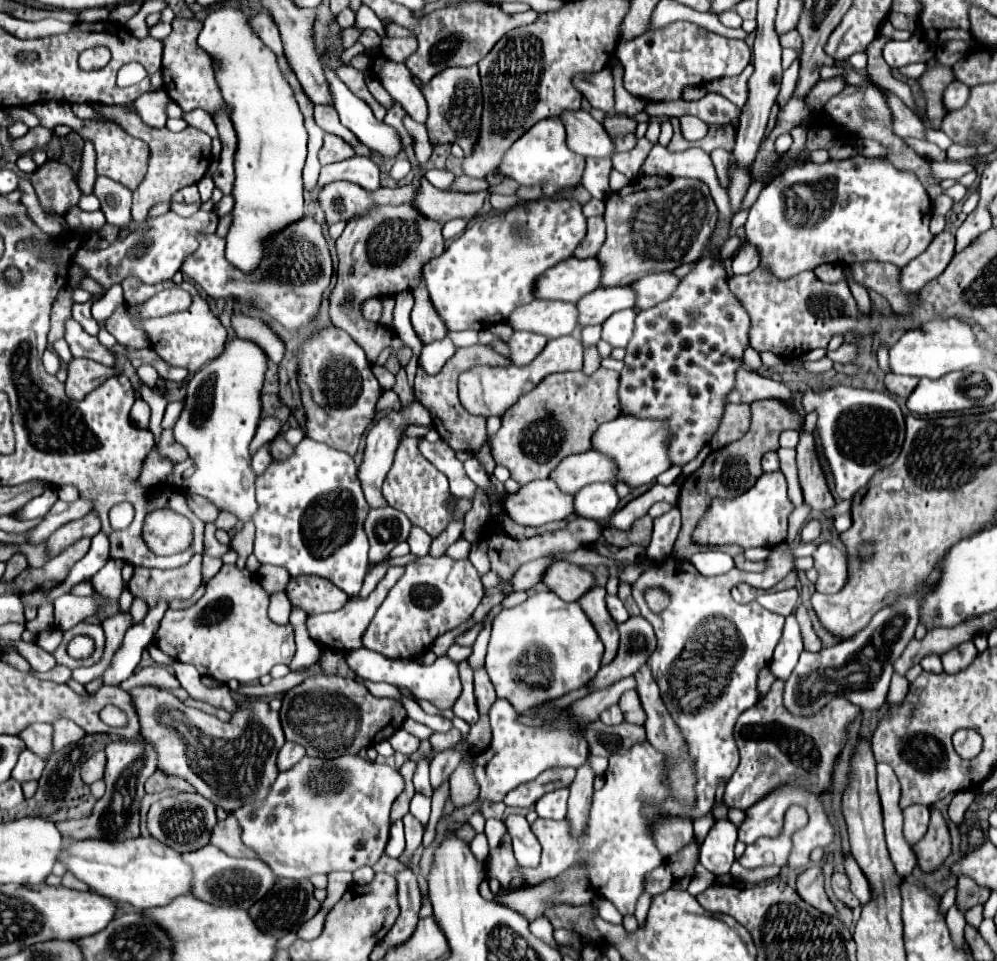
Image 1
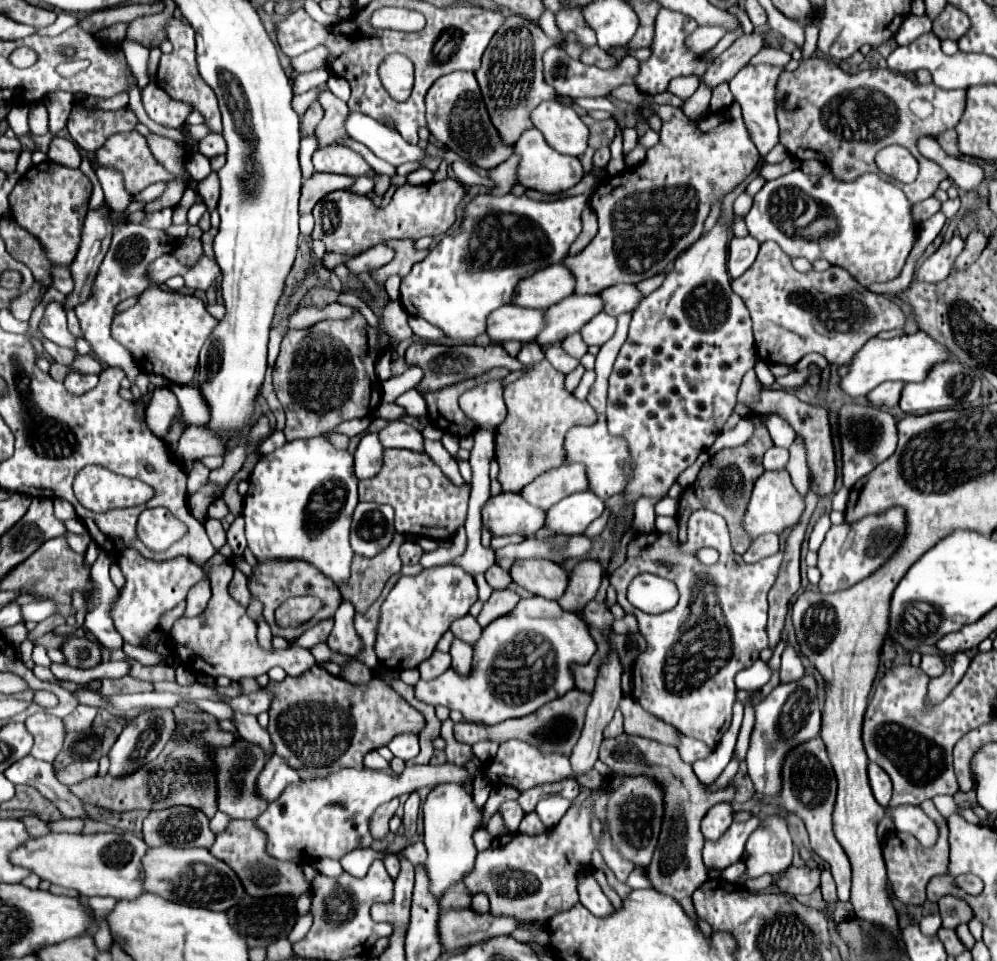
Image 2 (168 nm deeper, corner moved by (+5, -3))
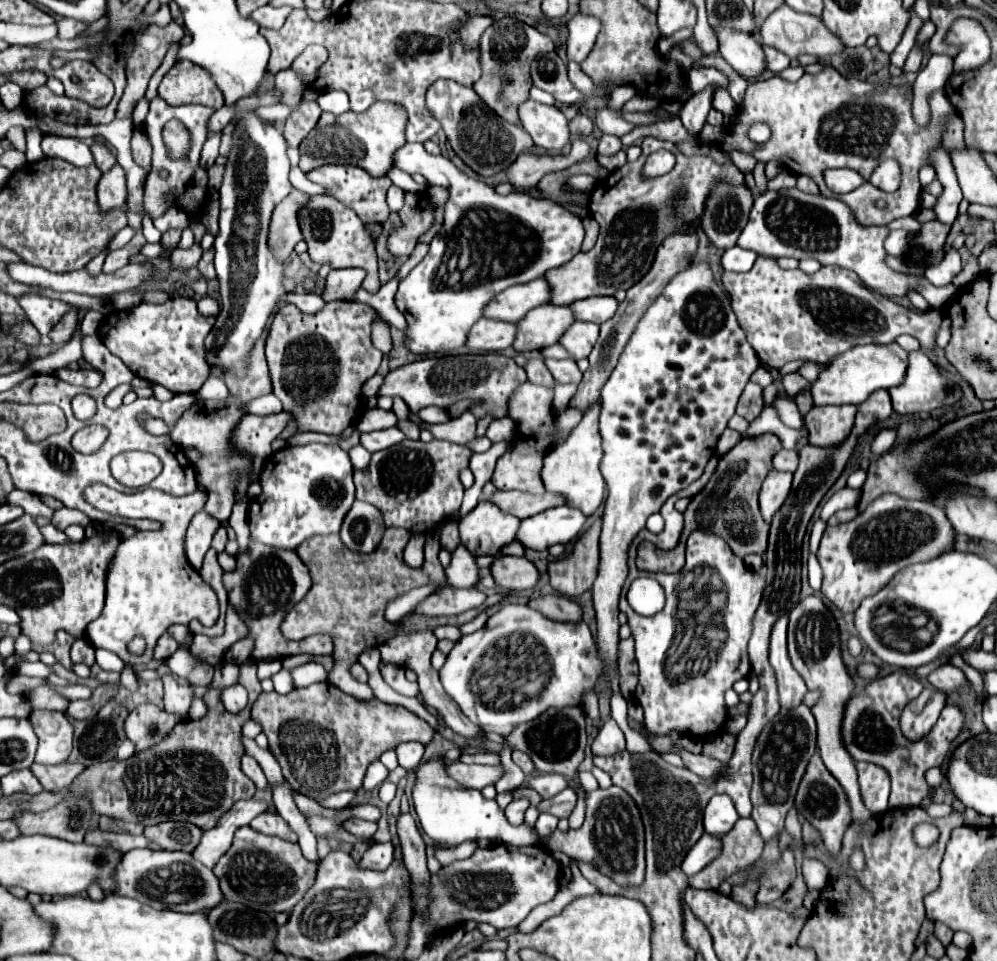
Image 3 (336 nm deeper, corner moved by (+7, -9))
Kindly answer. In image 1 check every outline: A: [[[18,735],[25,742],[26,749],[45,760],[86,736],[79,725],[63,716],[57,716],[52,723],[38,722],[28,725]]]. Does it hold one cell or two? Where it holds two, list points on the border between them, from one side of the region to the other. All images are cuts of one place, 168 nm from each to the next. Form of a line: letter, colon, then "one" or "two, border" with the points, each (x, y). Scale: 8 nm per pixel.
A: two, border (52, 723), (51, 738), (52, 753)

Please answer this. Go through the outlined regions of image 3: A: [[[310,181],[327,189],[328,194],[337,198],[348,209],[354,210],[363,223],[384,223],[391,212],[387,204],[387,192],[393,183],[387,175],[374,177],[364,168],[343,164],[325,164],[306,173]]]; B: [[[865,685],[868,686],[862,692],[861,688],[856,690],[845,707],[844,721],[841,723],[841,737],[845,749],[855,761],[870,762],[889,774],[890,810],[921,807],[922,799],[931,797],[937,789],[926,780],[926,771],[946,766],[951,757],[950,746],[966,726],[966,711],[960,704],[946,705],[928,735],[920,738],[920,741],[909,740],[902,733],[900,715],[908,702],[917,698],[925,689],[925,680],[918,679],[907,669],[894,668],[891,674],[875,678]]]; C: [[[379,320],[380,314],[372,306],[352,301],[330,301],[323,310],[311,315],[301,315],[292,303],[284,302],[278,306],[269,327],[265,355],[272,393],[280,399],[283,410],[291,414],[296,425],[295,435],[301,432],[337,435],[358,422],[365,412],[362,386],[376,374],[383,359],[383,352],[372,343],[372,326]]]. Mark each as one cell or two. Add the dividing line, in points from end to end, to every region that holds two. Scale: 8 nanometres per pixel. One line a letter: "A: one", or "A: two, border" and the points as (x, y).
A: one
B: one
C: one

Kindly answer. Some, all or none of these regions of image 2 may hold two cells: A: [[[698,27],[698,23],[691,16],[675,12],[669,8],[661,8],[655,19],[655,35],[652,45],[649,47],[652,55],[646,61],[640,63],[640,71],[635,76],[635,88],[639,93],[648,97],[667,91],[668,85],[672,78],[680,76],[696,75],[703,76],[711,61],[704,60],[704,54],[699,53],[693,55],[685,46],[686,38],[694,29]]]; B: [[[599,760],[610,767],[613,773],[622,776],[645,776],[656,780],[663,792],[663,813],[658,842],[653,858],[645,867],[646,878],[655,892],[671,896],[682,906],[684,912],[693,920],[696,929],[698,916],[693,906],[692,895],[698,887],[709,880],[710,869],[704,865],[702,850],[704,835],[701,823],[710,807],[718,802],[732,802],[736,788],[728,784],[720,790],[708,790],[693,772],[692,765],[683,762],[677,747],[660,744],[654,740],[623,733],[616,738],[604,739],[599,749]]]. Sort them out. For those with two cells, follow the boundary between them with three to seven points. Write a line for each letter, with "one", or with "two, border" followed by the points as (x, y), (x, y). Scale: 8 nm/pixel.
A: one
B: one

